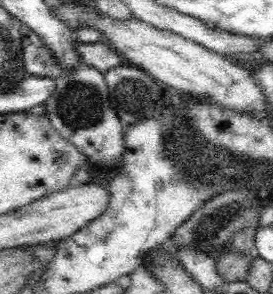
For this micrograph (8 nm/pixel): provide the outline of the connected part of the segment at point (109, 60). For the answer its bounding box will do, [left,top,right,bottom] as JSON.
[74,40,128,74]

